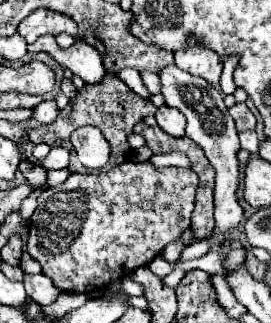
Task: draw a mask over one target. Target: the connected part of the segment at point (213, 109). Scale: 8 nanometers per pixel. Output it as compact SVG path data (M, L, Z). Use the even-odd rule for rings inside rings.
M168 65L158 77L162 81L162 95L166 99L166 105L168 107L176 107L178 111L182 111L182 115L188 121L186 135L196 145L200 145L204 149L208 161L216 169L216 185L214 185L214 205L216 205L214 217L216 217L216 227L214 227L214 233L212 233L210 239L196 241L196 243L188 245L180 253L180 259L176 263L168 263L168 261L164 261L158 255L158 257L154 257L146 265L156 277L164 277L172 269L176 269L178 263L184 263L184 261L190 261L190 259L200 259L202 255L206 255L216 241L222 241L224 243L230 237L230 233L234 229L238 229L240 223L246 221L246 217L244 217L244 209L242 209L242 205L238 201L238 185L240 185L240 177L238 175L240 175L240 171L238 171L236 153L240 149L240 143L238 143L238 133L236 133L236 127L234 127L234 119L230 117L228 107L224 105L224 99L222 99L224 95L214 85L208 85L208 81L204 81L202 77L190 75L188 71L178 69L176 65Z

